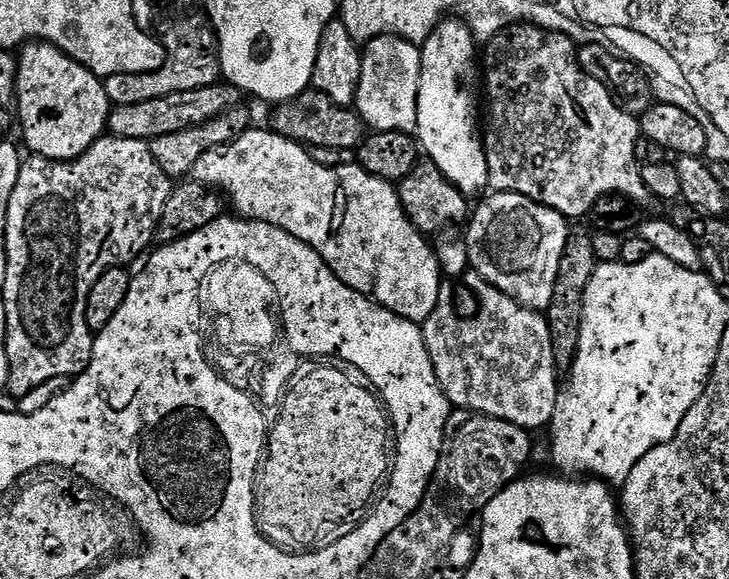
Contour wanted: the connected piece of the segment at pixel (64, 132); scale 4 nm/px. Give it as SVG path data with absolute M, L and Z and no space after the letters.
M29 42L19 49L16 66L15 95L20 100L18 108L18 128L24 131L29 153L42 156L46 160L76 160L95 140L105 135L108 114L114 105L109 100L104 82L95 76L84 64L67 56L53 44Z

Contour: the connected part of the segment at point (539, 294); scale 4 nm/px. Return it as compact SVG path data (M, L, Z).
M493 191L484 199L477 208L475 206L466 224L471 271L495 284L525 308L547 310L570 235L569 221L558 210L517 192Z

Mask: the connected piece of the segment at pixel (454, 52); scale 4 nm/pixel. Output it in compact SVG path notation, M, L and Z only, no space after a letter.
M445 18L433 28L420 48L422 74L418 90L418 122L415 130L423 155L436 164L445 178L467 198L473 198L476 195L479 197L487 193L490 188L484 141L478 128L476 132L476 80L478 84L478 48L476 52L476 47L478 47L478 41L463 19Z

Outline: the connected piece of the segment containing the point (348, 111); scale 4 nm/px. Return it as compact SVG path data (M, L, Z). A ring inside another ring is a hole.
M315 90L304 92L275 107L271 129L296 143L328 150L357 149L366 136L366 126L351 107L334 103L328 95Z

